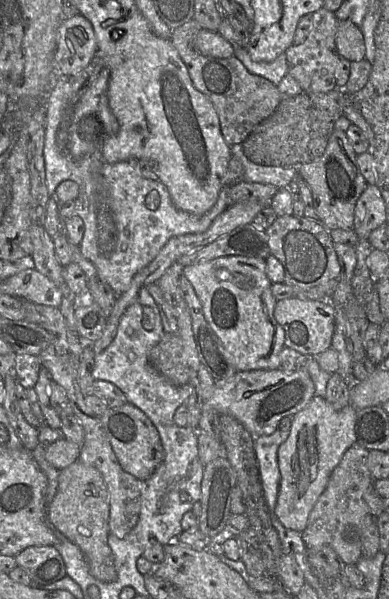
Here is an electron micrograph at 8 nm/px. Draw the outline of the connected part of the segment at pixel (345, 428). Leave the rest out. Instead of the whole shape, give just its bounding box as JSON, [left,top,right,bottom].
[274,396,357,533]

